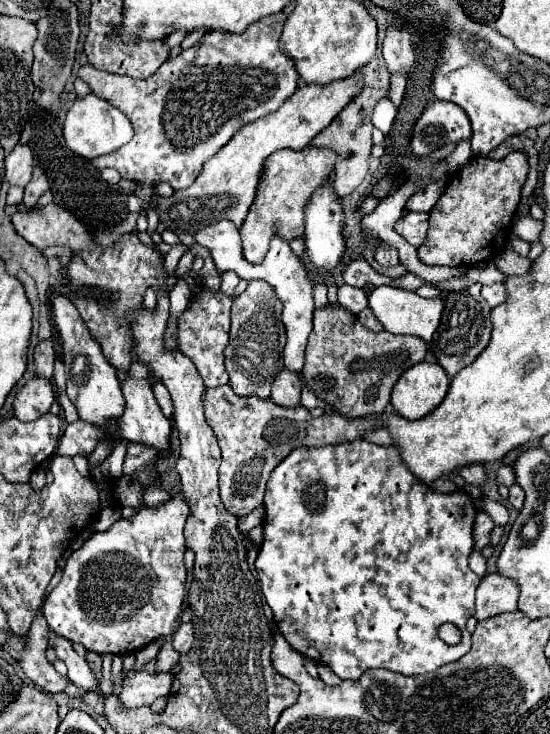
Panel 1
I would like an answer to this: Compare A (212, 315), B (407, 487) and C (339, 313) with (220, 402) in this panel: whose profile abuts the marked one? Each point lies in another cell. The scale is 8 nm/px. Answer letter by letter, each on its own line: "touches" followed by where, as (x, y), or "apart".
A: touches (217, 386)
B: touches (282, 460)
C: touches (350, 417)

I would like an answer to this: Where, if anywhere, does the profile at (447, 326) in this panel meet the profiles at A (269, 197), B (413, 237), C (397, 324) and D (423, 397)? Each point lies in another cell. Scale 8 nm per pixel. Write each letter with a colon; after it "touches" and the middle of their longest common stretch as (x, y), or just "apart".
A: apart
B: apart
C: touches (440, 319)
D: touches (444, 370)

